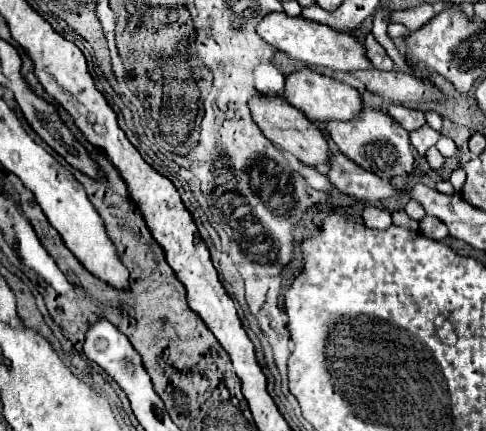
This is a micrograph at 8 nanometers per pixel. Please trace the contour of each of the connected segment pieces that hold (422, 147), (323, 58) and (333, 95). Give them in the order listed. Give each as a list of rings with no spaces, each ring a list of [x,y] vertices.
[[[421,126],[421,130],[413,130],[411,134],[411,146],[419,152],[419,154],[425,154],[427,148],[435,146],[435,142],[439,140],[439,132],[433,130],[431,126]]]
[[[285,12],[267,14],[257,24],[257,34],[267,44],[277,48],[279,52],[285,52],[289,58],[293,58],[297,62],[303,62],[307,66],[323,66],[323,68],[331,68],[331,70],[351,72],[351,70],[367,68],[371,64],[367,60],[365,48],[359,44],[359,40],[355,40],[353,36],[349,36],[345,32],[337,32],[337,30],[325,26],[325,24],[313,22],[313,20],[305,20],[303,16],[291,18]]]
[[[301,68],[301,70],[291,72],[285,80],[285,94],[283,96],[291,106],[299,108],[311,122],[315,122],[319,126],[325,124],[327,120],[349,122],[349,120],[353,120],[353,116],[357,112],[363,110],[363,98],[355,88],[351,88],[339,80],[333,80],[325,74],[319,74],[311,68]]]

